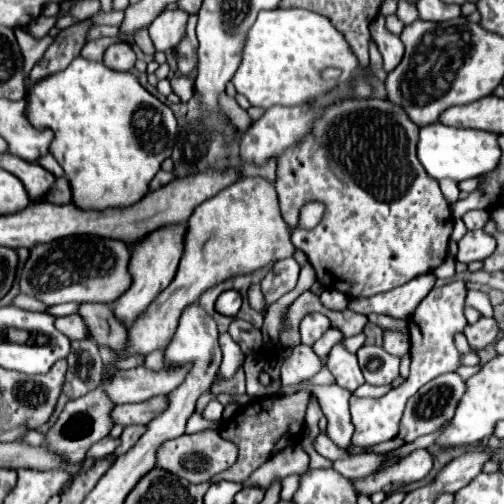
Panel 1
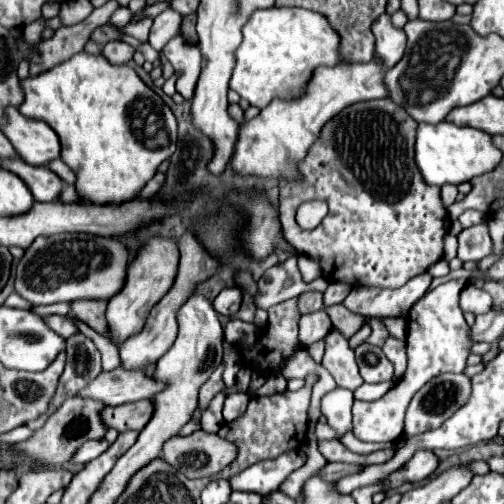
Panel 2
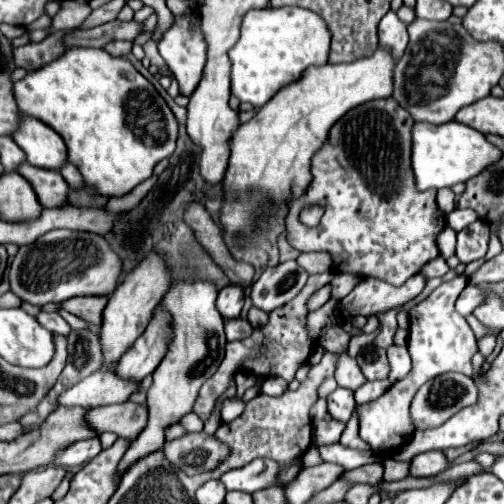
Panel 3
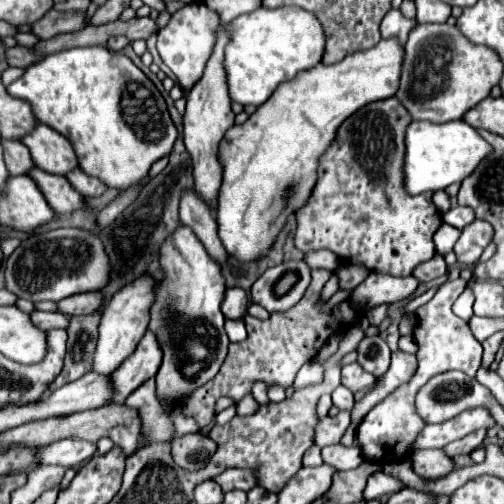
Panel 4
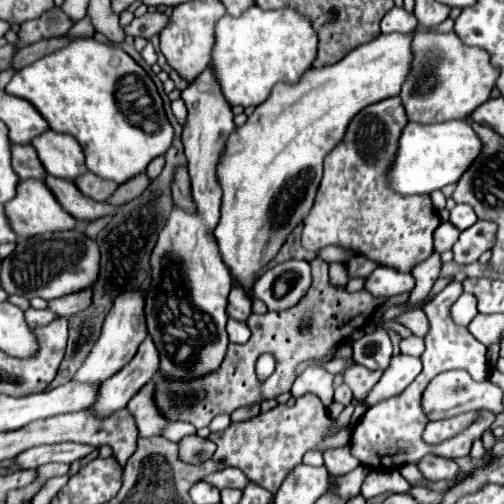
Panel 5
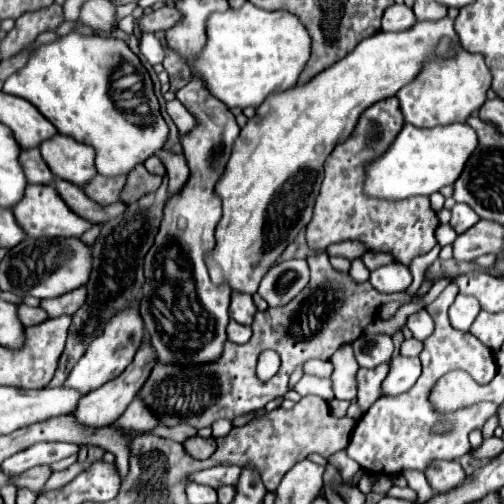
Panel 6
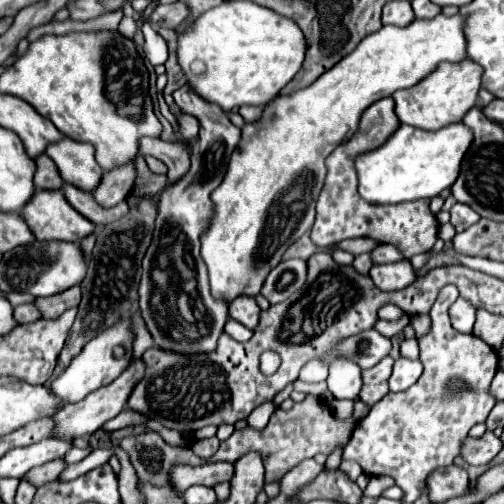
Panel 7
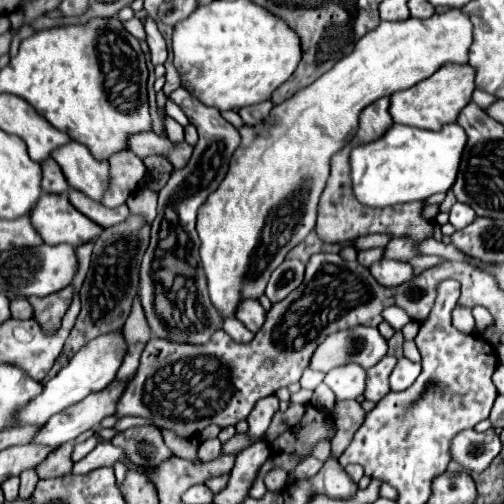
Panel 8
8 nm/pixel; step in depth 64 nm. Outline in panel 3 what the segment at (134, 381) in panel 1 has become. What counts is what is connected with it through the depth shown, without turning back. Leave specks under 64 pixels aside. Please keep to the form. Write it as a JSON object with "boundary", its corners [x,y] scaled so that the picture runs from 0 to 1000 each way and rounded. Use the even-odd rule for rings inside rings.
{"boundary":[[[190,734],[187,742],[159,754],[143,770],[131,770],[115,786],[111,806],[187,810],[187,806],[234,802],[234,798],[250,798],[262,778],[270,778],[270,770],[254,770],[254,762],[238,762],[226,738]]]}

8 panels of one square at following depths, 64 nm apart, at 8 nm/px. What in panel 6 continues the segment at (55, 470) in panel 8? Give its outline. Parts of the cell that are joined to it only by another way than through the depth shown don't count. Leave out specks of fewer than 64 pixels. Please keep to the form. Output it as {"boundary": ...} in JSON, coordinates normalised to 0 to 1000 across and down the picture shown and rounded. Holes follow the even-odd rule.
{"boundary":[[[71,925],[71,929],[60,929],[56,937],[48,937],[48,944],[28,944],[20,948],[36,968],[63,968],[71,980],[87,968],[91,952],[103,944],[103,929],[99,925]]]}

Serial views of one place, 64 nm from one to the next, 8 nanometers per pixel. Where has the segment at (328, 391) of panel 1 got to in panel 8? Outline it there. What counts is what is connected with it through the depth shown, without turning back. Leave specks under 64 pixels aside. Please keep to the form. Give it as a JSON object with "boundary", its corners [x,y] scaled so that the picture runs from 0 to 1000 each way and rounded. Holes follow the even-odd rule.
{"boundary":[[[683,722],[655,734],[643,758],[667,782],[667,798],[710,790],[726,770],[726,734],[710,722]]]}

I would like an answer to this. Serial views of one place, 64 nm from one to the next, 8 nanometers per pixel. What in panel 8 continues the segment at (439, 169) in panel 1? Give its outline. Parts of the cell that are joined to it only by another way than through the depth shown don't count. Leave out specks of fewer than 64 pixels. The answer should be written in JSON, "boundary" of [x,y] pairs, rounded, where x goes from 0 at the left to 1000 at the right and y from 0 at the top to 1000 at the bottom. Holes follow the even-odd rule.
{"boundary":[[[778,246],[750,278],[694,298],[698,385],[718,409],[766,413],[889,381],[905,357],[921,286],[925,270],[909,246],[885,246],[873,262]]]}

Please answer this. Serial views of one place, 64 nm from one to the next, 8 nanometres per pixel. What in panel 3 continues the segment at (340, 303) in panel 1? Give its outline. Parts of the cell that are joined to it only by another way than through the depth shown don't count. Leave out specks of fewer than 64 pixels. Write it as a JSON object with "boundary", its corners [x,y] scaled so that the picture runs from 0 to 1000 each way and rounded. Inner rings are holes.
{"boundary":[[[671,540],[663,552],[659,552],[659,587],[667,591],[683,591],[706,563],[714,560],[714,548],[710,544],[694,544],[694,540]]]}

